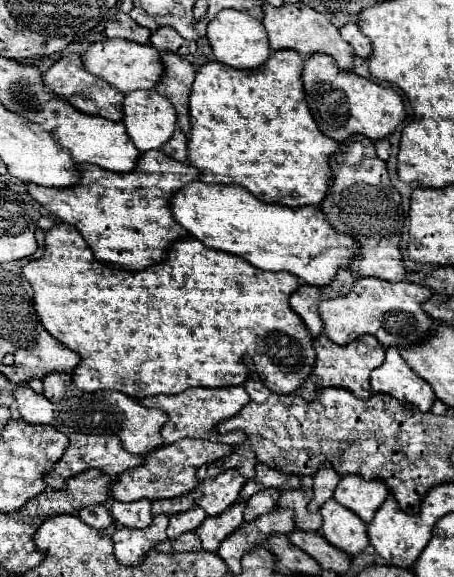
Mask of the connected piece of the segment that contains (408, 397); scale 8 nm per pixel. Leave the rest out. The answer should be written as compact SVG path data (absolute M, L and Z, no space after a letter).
M396 347L386 349L386 359L372 371L370 385L374 393L386 393L400 403L416 405L420 411L430 411L436 401L432 387L406 365Z

